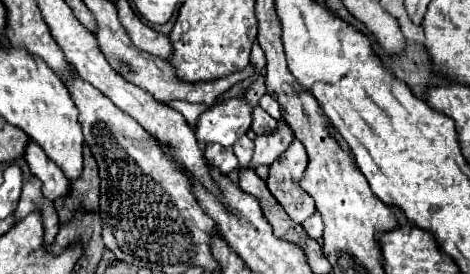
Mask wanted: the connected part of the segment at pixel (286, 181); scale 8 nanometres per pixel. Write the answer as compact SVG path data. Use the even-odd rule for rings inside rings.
M294 139L284 155L280 155L280 159L270 165L270 177L266 181L270 193L294 223L302 223L316 211L312 197L296 183L300 175L304 175L306 165L306 149L298 139Z

